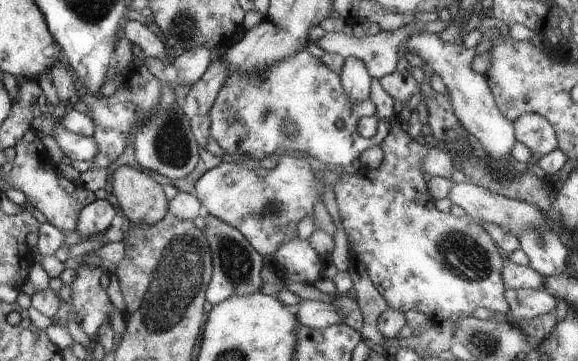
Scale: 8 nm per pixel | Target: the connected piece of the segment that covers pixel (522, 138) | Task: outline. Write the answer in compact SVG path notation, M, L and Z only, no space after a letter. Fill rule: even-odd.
M524 114L513 123L513 126L516 139L531 151L527 167L535 169L537 160L558 149L554 128L541 115Z

